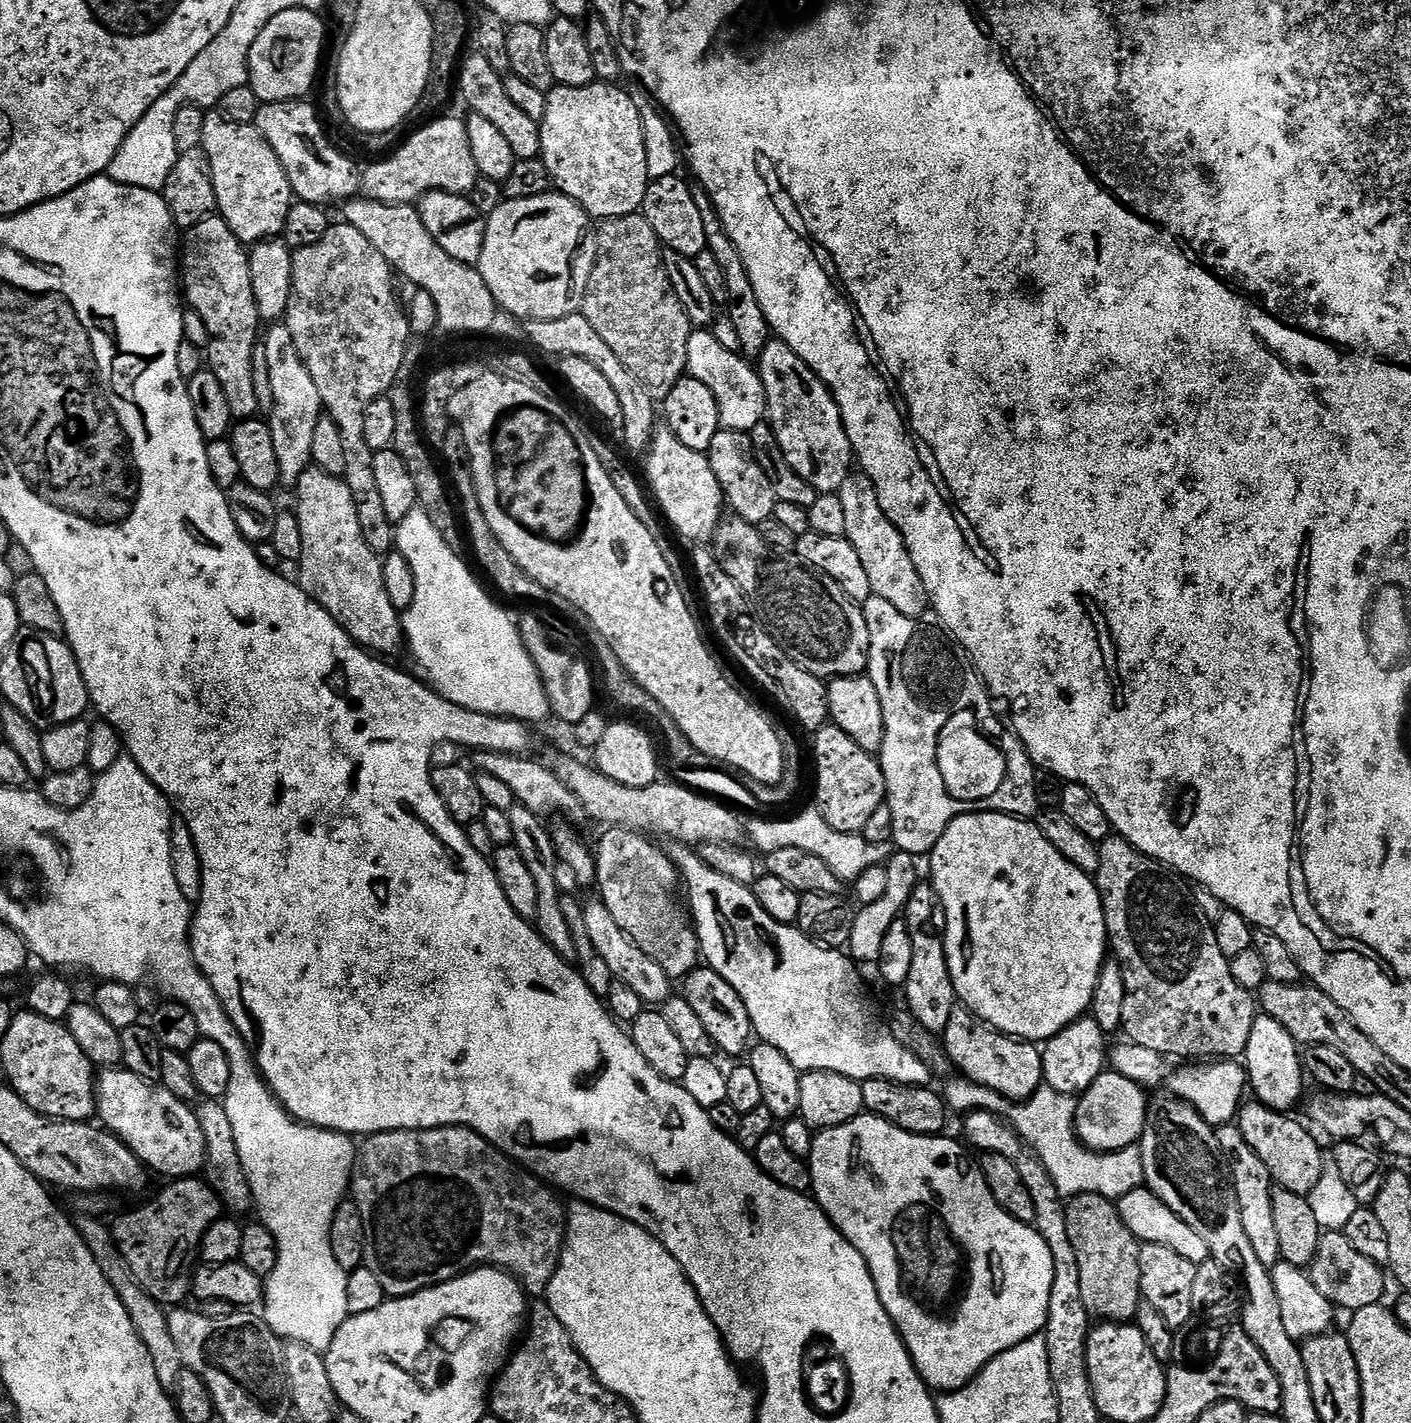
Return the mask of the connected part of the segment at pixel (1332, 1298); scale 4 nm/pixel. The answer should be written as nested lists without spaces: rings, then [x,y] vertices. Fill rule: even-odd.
[[[1325,1231],[1320,1237],[1320,1249],[1316,1255],[1316,1259],[1310,1265],[1310,1275],[1314,1286],[1318,1286],[1323,1296],[1331,1302],[1337,1309],[1343,1310],[1348,1308],[1349,1313],[1362,1310],[1366,1306],[1374,1306],[1381,1303],[1384,1296],[1384,1276],[1386,1280],[1386,1272],[1381,1265],[1370,1262],[1370,1258],[1366,1258],[1363,1254],[1358,1254],[1358,1250],[1354,1250],[1354,1246],[1350,1246],[1350,1242],[1344,1236],[1343,1231],[1329,1232]]]

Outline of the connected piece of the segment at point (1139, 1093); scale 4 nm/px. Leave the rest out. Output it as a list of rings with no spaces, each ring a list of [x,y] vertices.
[[[1105,1070],[1079,1097],[1074,1110],[1076,1135],[1080,1143],[1092,1152],[1119,1152],[1133,1147],[1144,1135],[1150,1118],[1148,1100],[1144,1097],[1145,1089],[1122,1074]]]

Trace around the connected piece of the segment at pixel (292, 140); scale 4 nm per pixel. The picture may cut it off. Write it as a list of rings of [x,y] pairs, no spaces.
[[[301,98],[273,104],[261,103],[255,126],[262,138],[270,142],[270,150],[278,154],[278,162],[282,162],[282,170],[286,170],[286,178],[296,200],[321,206],[329,206],[335,200],[347,202],[361,191],[361,169],[356,169],[355,162],[328,141],[315,106],[308,102]]]

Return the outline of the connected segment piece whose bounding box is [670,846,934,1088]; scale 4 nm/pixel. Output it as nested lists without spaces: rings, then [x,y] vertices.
[[[688,846],[673,848],[676,849],[671,849],[670,855],[676,861],[676,867],[683,883],[686,885],[686,900],[690,905],[690,915],[694,921],[696,936],[700,939],[700,951],[703,959],[706,961],[707,967],[712,968],[718,974],[722,974],[722,978],[726,978],[726,982],[730,982],[730,986],[734,986],[734,990],[738,990],[738,998],[742,998],[742,1002],[746,1002],[746,1014],[750,1014],[752,1031],[763,1043],[778,1046],[778,1050],[782,1050],[782,1054],[786,1054],[786,1058],[790,1058],[790,1062],[794,1062],[794,1066],[801,1074],[826,1070],[834,1074],[846,1074],[846,1078],[854,1078],[861,1082],[866,1080],[889,1080],[890,1082],[898,1082],[915,1088],[927,1088],[933,1083],[934,1073],[927,1062],[921,1060],[913,1049],[911,1052],[888,1029],[887,1022],[880,1017],[880,1012],[876,1009],[875,1002],[868,997],[868,988],[864,985],[863,978],[860,977],[861,969],[854,966],[851,955],[840,950],[823,948],[821,944],[815,944],[810,937],[801,934],[799,928],[790,924],[780,924],[774,918],[770,918],[770,914],[766,914],[766,910],[762,910],[762,906],[758,906],[758,898],[754,898],[749,885],[733,882],[731,878],[726,878],[726,874],[718,874],[714,870],[710,870],[710,866],[706,866],[706,862],[702,862],[699,851]]]

